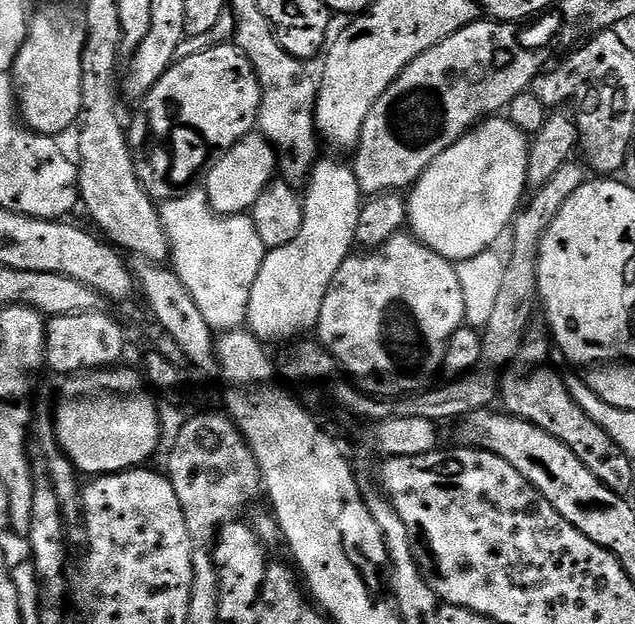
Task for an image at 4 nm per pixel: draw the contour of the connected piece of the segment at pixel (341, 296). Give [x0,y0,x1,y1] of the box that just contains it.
[316,234,464,384]

